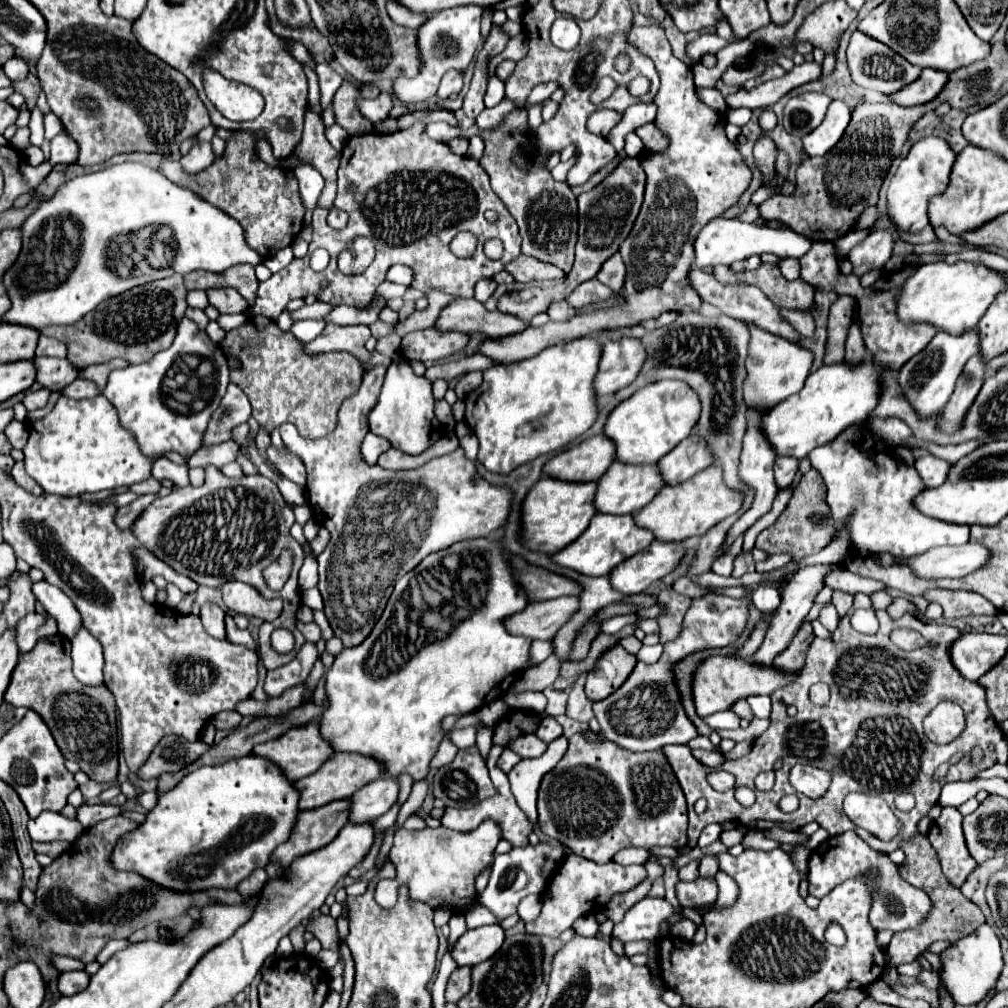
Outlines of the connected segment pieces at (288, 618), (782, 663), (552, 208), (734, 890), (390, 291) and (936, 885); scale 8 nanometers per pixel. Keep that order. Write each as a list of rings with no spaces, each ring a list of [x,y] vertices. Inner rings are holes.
[[[206,468],[206,482],[200,488],[186,486],[172,490],[166,498],[156,500],[150,508],[134,524],[136,538],[156,554],[160,560],[170,564],[176,572],[190,576],[194,582],[218,588],[224,582],[240,580],[260,590],[266,598],[282,598],[284,610],[282,614],[260,626],[260,656],[264,660],[266,670],[280,668],[288,664],[294,654],[304,644],[304,636],[296,630],[296,610],[300,608],[300,592],[298,592],[298,570],[302,568],[304,554],[302,546],[290,536],[290,526],[294,524],[294,510],[284,502],[276,484],[272,484],[264,476],[242,476],[242,478],[226,478],[218,468]],[[272,486],[274,486],[274,502],[272,502]],[[270,492],[270,502],[268,502]],[[282,548],[290,548],[296,556],[292,574],[286,586],[280,592],[274,592],[266,586],[262,570],[278,560]],[[214,552],[214,560],[212,560]],[[276,628],[286,628],[294,634],[294,648],[288,654],[278,654],[270,644],[270,634]]]
[[[808,622],[808,624],[804,624],[798,630],[798,634],[792,638],[790,646],[782,654],[778,654],[774,658],[772,664],[778,666],[780,670],[802,670],[804,658],[806,658],[806,650],[808,650],[812,638],[814,638],[814,632],[812,632],[812,626]]]
[[[514,110],[510,112],[500,126],[494,130],[480,130],[478,126],[472,126],[468,130],[450,126],[439,121],[427,125],[426,134],[435,141],[447,143],[453,138],[472,138],[480,136],[484,140],[484,156],[480,158],[480,166],[484,166],[486,174],[490,176],[490,186],[498,194],[498,198],[506,204],[510,214],[514,216],[516,224],[520,226],[522,236],[522,254],[538,258],[540,262],[550,262],[570,272],[574,264],[574,246],[576,246],[576,232],[578,232],[578,206],[576,196],[572,194],[570,186],[566,182],[556,182],[546,168],[546,162],[542,166],[536,166],[536,138],[534,132],[528,128],[528,114],[526,110]],[[520,154],[532,160],[530,170],[520,170],[514,164],[514,158]]]
[[[718,872],[716,874],[716,883],[718,885],[718,904],[714,906],[706,906],[706,908],[696,908],[696,912],[700,916],[704,916],[706,912],[710,910],[718,910],[718,908],[730,908],[736,904],[736,898],[738,898],[738,886],[732,878],[728,878],[726,872]]]
[[[386,280],[378,286],[378,294],[386,296],[386,298],[404,296],[404,292],[406,292],[406,286],[402,286],[402,284],[392,284],[392,282],[386,282]]]
[[[916,834],[914,838],[904,840],[904,852],[906,852],[906,860],[900,866],[900,872],[902,872],[906,882],[910,882],[912,886],[918,886],[920,890],[924,890],[930,896],[932,908],[930,908],[930,918],[926,918],[926,922],[922,922],[922,926],[916,926],[914,930],[894,934],[892,942],[886,948],[886,960],[890,960],[892,966],[916,960],[936,940],[956,942],[956,940],[968,936],[970,932],[974,932],[980,924],[984,924],[982,910],[978,906],[974,906],[974,902],[964,898],[962,892],[954,884],[950,884],[948,878],[942,874],[936,850],[932,848],[932,844],[928,842],[926,836]]]

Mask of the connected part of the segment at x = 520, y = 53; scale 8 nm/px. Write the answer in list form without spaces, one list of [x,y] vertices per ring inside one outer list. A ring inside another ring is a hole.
[[[520,34],[520,36],[516,36],[516,38],[512,38],[512,40],[508,42],[506,50],[490,59],[490,62],[488,63],[488,78],[496,73],[496,66],[498,66],[500,62],[508,60],[508,58],[518,62],[518,60],[522,60],[522,58],[526,56],[526,52],[528,52],[528,44],[526,44],[524,34]]]

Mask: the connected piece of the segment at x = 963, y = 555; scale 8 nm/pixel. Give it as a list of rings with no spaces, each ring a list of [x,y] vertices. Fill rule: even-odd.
[[[964,544],[964,546],[942,546],[932,548],[926,554],[908,558],[906,564],[916,572],[920,578],[964,578],[978,568],[984,568],[990,560],[990,550],[978,544]]]

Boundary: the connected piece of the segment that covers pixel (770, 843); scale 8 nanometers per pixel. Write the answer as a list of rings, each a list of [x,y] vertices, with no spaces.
[[[749,830],[755,832],[748,832],[742,841],[742,846],[747,849],[762,849],[763,851],[773,850],[780,846],[780,842],[768,839],[760,830]]]

